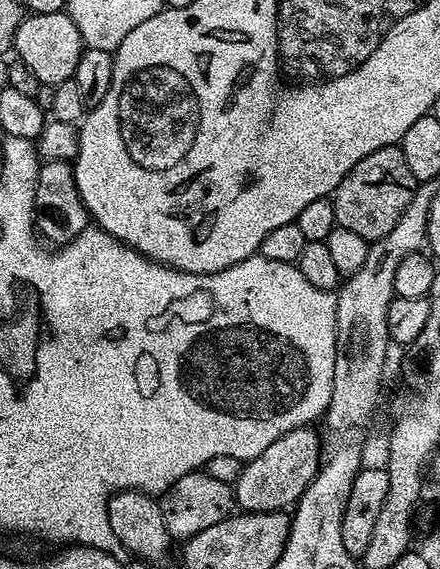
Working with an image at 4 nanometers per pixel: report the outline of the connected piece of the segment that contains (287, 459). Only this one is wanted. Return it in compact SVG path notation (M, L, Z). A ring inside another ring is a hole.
M298 426L280 436L280 440L268 444L260 456L249 459L241 467L238 479L232 486L237 509L247 514L263 514L293 507L308 484L312 484L323 457L322 440L317 429L314 431L310 426Z

